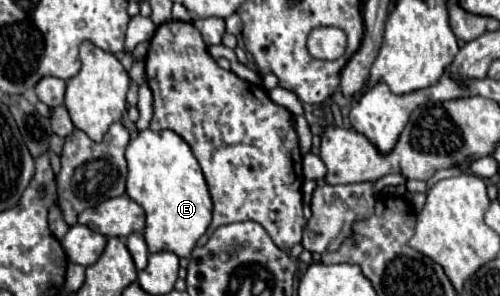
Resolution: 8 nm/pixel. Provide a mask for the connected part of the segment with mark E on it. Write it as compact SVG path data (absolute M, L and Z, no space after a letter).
M145 129L129 143L125 159L129 169L127 195L145 209L143 237L149 253L171 251L179 257L189 257L199 237L207 231L213 211L203 171L189 145L169 129L161 133Z

